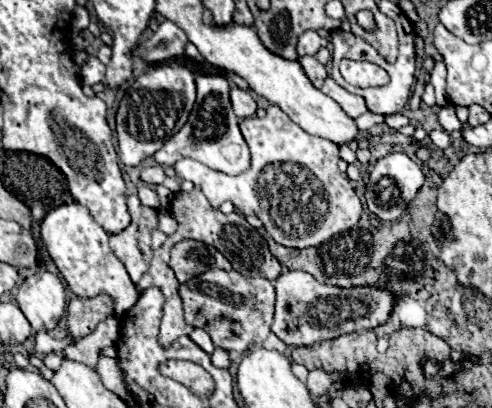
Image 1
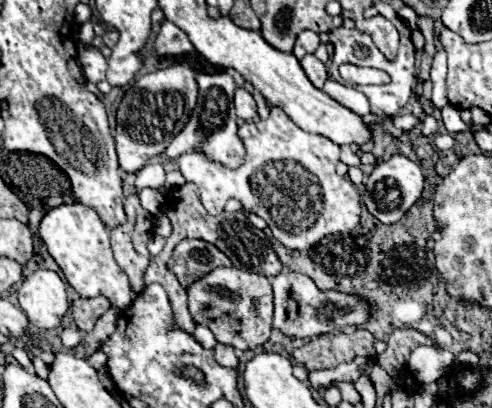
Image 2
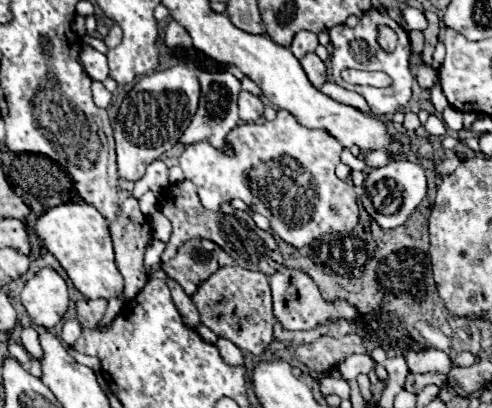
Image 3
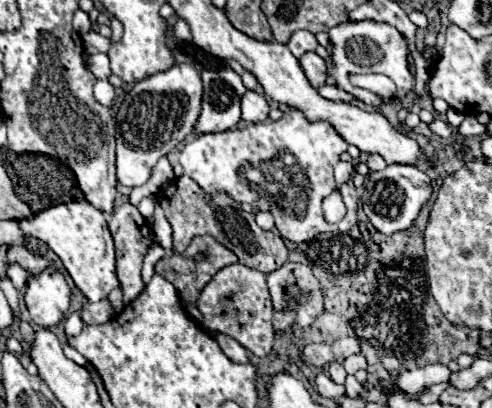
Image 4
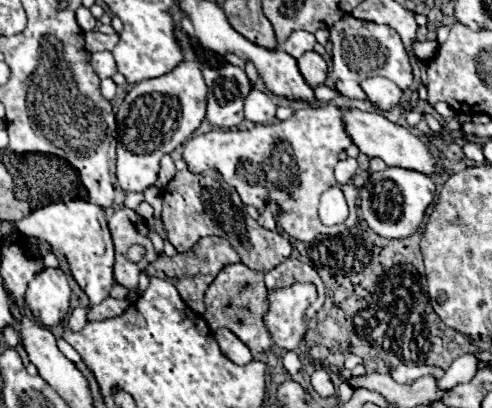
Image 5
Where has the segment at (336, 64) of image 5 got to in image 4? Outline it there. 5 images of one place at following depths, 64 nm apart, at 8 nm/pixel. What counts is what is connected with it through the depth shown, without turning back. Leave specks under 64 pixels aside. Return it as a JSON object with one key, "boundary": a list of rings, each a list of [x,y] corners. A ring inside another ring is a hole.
{"boundary":[[[362,20],[362,22],[344,22],[328,30],[330,42],[332,42],[332,76],[336,76],[336,84],[354,94],[360,101],[373,106],[383,103],[376,94],[354,86],[348,82],[348,74],[368,74],[368,72],[382,72],[396,84],[396,96],[385,99],[385,103],[402,101],[412,88],[414,88],[414,76],[408,70],[408,46],[404,36],[386,22],[374,22],[374,20]]]}

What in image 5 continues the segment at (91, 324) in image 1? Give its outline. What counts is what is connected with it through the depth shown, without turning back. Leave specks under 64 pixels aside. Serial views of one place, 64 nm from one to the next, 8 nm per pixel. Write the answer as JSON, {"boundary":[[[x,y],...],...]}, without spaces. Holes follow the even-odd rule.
{"boundary":[[[109,296],[102,300],[98,306],[88,308],[88,322],[100,322],[100,320],[120,316],[130,304],[127,299],[116,300]]]}

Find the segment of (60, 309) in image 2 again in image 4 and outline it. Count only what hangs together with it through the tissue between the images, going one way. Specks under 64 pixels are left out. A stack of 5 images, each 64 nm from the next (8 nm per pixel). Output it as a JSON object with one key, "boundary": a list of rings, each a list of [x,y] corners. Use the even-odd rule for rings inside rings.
{"boundary":[[[48,266],[28,280],[24,300],[32,320],[48,328],[64,318],[70,306],[70,288],[58,270]]]}

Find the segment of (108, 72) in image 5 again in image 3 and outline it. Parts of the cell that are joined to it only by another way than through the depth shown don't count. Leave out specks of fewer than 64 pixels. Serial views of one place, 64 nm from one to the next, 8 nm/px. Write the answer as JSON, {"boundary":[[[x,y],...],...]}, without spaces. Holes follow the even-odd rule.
{"boundary":[[[84,44],[82,52],[80,52],[80,62],[92,80],[104,82],[108,78],[108,62],[106,62],[106,56],[102,52]]]}

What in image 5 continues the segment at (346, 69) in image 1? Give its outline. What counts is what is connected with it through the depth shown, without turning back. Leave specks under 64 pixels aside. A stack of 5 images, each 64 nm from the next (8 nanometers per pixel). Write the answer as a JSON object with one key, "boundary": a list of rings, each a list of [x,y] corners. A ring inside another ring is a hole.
{"boundary":[[[384,76],[367,78],[361,83],[361,87],[367,99],[374,102],[376,106],[380,106],[382,110],[392,110],[398,104],[398,100],[402,98],[400,88]]]}

